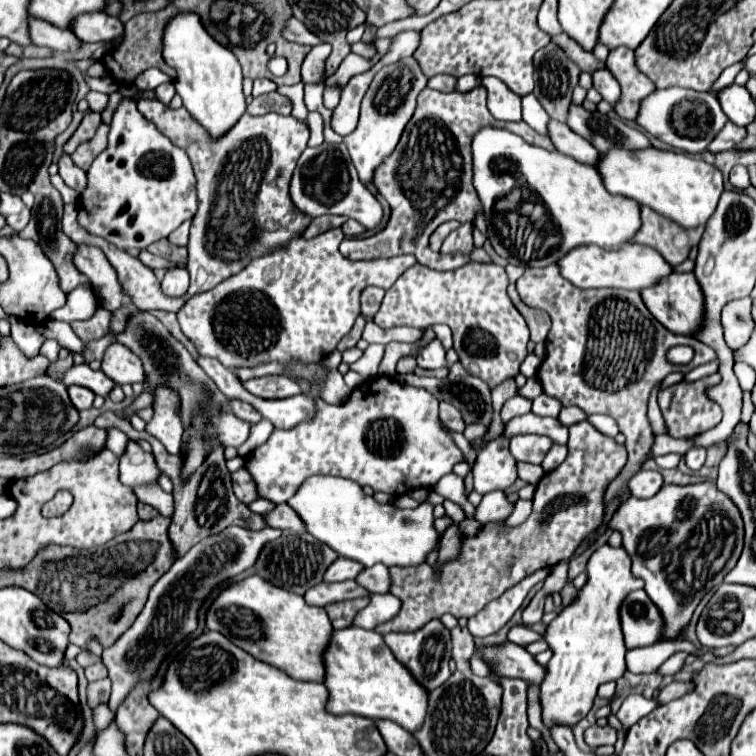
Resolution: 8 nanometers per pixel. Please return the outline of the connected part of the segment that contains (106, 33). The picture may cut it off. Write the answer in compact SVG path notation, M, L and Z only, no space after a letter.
M104 12L80 14L80 18L72 20L70 30L82 42L112 42L122 36L122 22Z

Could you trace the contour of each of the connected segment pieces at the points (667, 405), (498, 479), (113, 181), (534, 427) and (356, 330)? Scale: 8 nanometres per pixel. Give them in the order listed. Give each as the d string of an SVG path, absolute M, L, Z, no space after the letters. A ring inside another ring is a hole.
M712 374L706 378L700 378L696 382L678 382L674 386L662 388L658 392L658 404L662 410L662 418L668 428L668 436L672 438L692 438L696 434L702 434L710 428L714 428L722 420L722 408L716 402L710 402L706 398L706 388L720 382L720 374Z
M500 436L488 442L474 464L474 490L488 494L492 490L506 490L516 480L516 460L508 454L508 438Z
M124 98L114 110L114 120L110 126L108 148L92 162L88 170L88 186L78 202L78 222L94 236L102 236L122 250L144 250L152 242L168 238L182 222L192 220L196 214L196 178L190 160L184 150L176 148L162 132L156 130L138 110L136 102Z
M532 412L518 416L506 424L508 438L516 434L546 434L552 438L554 444L566 444L568 442L568 428L558 422L558 418L548 418L548 416L536 416Z
M358 316L358 320L356 320L356 324L354 324L354 328L344 336L344 340L340 342L340 346L338 346L338 350L348 350L348 348L354 348L356 346L356 342L362 338L362 330L364 330L364 316Z

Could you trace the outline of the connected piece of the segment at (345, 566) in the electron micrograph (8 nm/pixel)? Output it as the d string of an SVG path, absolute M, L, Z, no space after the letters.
M336 558L336 562L326 570L324 582L344 582L344 580L354 580L356 574L360 574L364 566L360 562L348 560L348 558Z

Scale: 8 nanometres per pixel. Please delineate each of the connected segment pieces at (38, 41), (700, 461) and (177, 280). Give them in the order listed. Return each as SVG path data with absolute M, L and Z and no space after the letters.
M28 18L28 32L32 34L32 44L46 46L50 50L76 50L80 46L80 40L70 30L60 30L58 26L52 26L50 22L44 22L40 18Z
M692 448L686 452L686 466L690 470L700 470L704 466L704 460L706 460L706 450L704 448Z
M170 268L162 280L162 290L168 296L182 296L188 290L188 270L186 268Z

